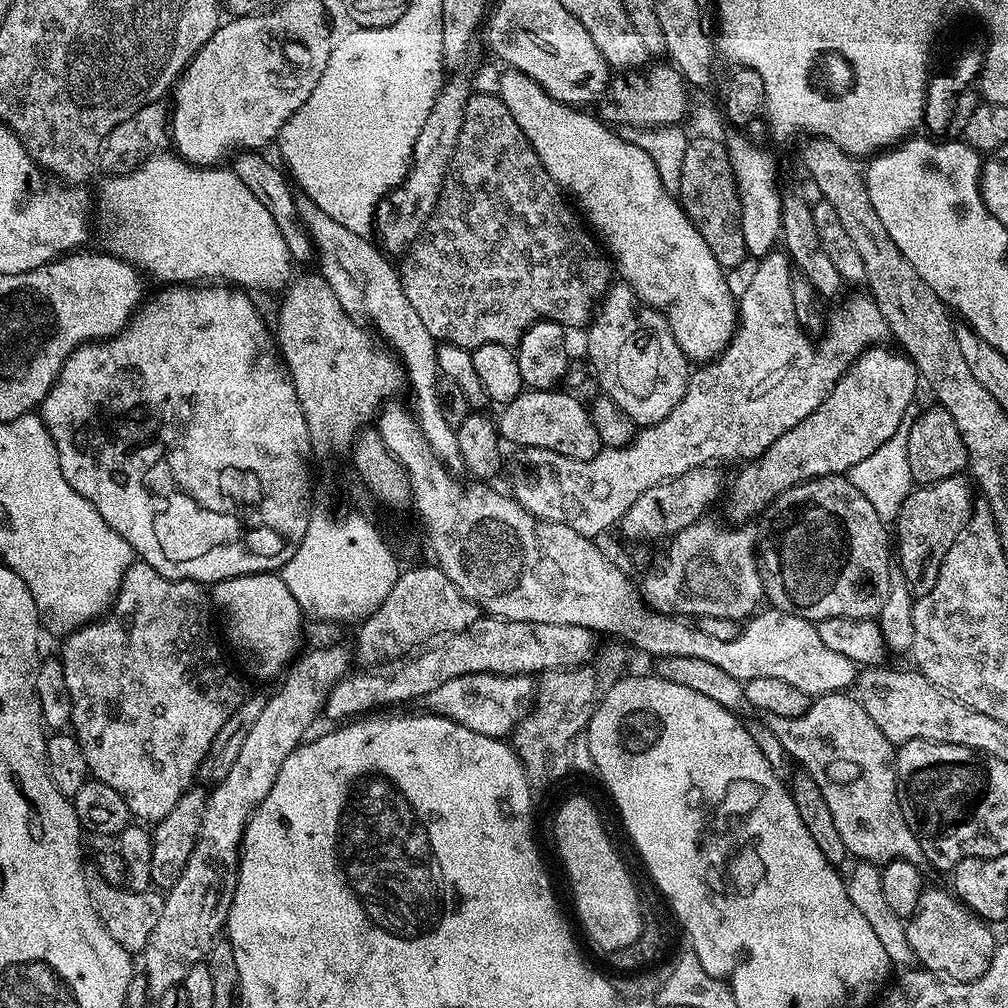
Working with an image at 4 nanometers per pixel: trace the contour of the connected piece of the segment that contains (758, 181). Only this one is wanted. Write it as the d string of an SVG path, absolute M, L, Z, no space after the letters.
M732 136L726 140L730 166L734 170L736 185L740 191L740 225L749 257L763 258L777 247L781 239L780 214L782 191L776 185L776 164L768 152L751 144L744 136Z

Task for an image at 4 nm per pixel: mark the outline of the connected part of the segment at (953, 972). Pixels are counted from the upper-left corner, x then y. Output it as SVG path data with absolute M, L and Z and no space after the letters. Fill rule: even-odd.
M932 887L921 896L919 908L906 924L912 955L917 961L921 960L924 963L921 965L927 971L933 974L939 973L949 981L977 980L986 974L992 955L998 947L998 940L992 937L987 929L989 927L981 923L975 915L962 910L959 903L944 904L947 900L946 893Z

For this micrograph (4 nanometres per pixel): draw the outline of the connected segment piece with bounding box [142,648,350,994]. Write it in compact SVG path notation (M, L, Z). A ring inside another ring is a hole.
M316 648L313 652L302 656L287 669L286 675L279 681L280 689L269 695L262 714L255 719L254 726L251 726L250 732L246 735L246 742L243 743L242 750L239 751L230 772L212 788L214 790L209 796L207 793L203 801L200 829L190 858L178 882L174 882L172 887L167 889L162 906L162 918L158 918L157 924L154 925L154 934L150 934L142 953L144 959L142 971L153 993L159 994L165 992L167 988L183 985L188 971L207 957L212 949L212 943L221 935L222 929L228 922L228 911L236 889L236 869L240 866L240 844L244 841L244 828L248 825L248 819L252 816L256 805L262 802L262 798L270 794L282 762L286 762L286 758L294 751L296 745L309 735L308 727L315 722L316 715L320 716L325 709L332 687L350 672L349 649L347 652L344 648Z

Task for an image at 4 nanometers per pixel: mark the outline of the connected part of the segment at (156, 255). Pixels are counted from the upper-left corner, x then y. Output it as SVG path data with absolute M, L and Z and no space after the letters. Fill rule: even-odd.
M160 150L153 151L147 158L141 160L137 167L108 178L112 180L106 181L100 188L105 206L108 207L113 218L116 219L116 225L112 228L112 244L116 247L113 248L115 255L135 264L137 269L143 270L145 273L150 272L158 276L176 276L172 278L228 278L224 276L230 276L234 279L231 281L248 290L262 288L274 280L282 279L287 274L290 257L286 246L286 238L282 238L282 230L278 228L276 218L264 204L264 201L254 194L254 190L250 190L250 186L246 186L246 182L242 182L242 178L238 178L235 170L231 167L224 168L225 166L197 166L183 158L178 158L175 151L158 151Z

